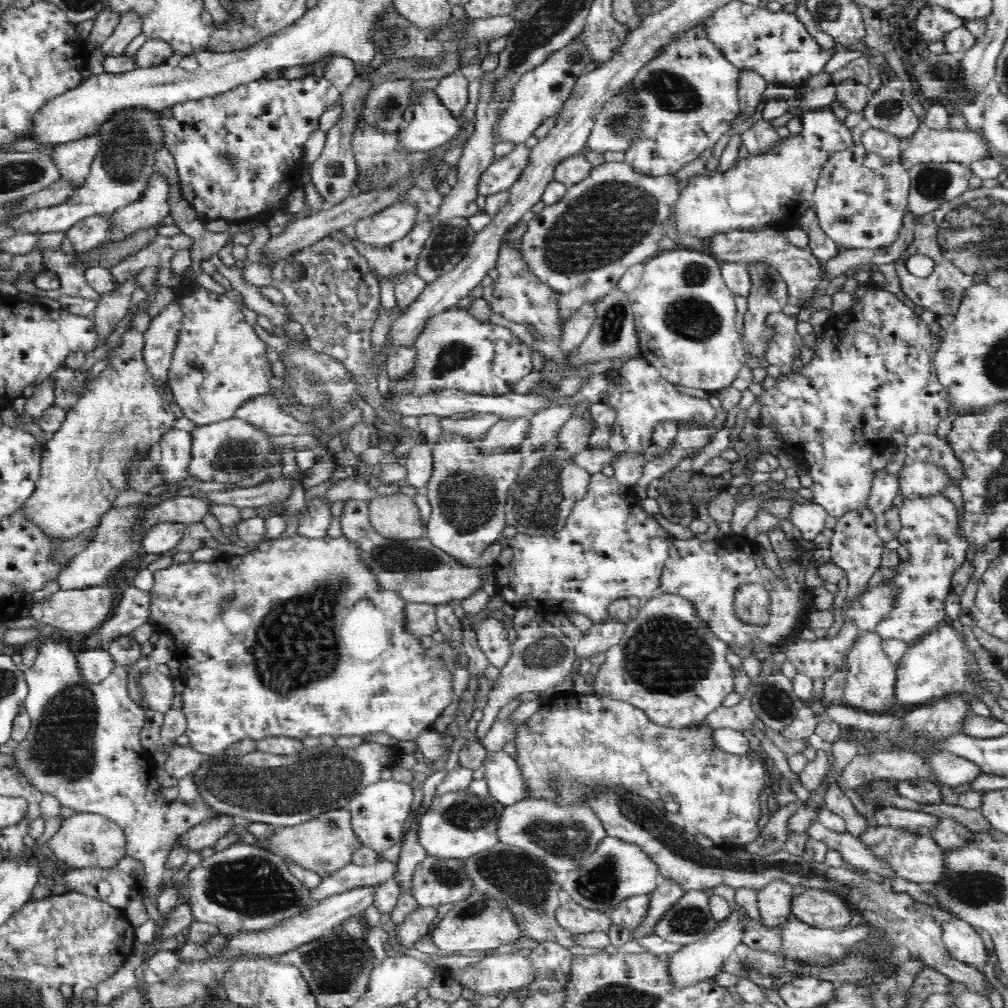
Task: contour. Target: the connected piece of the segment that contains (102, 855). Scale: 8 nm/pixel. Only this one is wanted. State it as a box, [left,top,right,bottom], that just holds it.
[48,811,128,868]

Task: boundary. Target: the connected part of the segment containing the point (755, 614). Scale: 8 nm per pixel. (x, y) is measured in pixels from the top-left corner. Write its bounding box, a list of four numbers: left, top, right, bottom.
[734,584,768,625]

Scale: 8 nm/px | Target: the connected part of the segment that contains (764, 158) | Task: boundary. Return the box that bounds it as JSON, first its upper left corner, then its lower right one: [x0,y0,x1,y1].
[675,104,855,240]

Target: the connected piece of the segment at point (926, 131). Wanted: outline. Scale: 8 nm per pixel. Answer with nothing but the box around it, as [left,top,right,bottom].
[901,124,994,167]

